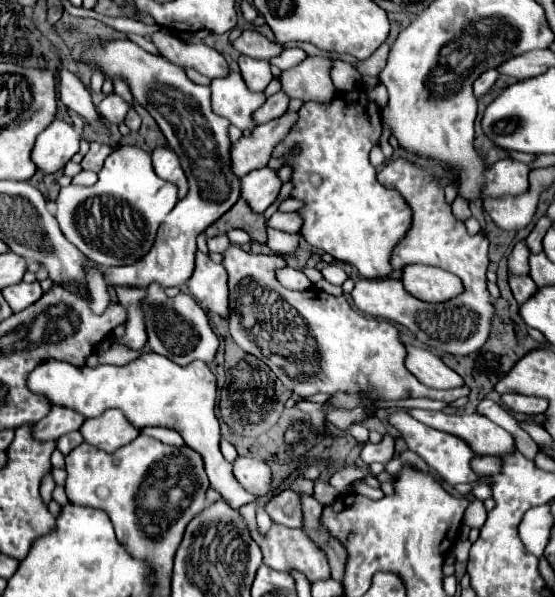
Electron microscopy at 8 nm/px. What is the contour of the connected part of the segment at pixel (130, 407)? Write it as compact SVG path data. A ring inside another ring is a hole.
M149 353L141 355L137 363L123 367L117 365L97 365L97 367L75 367L67 361L45 359L29 375L27 387L31 393L43 395L51 405L69 407L83 415L85 419L101 415L105 409L121 409L129 423L135 427L173 427L185 439L185 443L203 457L205 473L211 485L221 493L221 497L233 507L255 501L255 495L245 491L231 473L231 463L223 459L219 451L219 421L215 417L215 377L205 363L193 361L187 367L165 359L163 355Z

